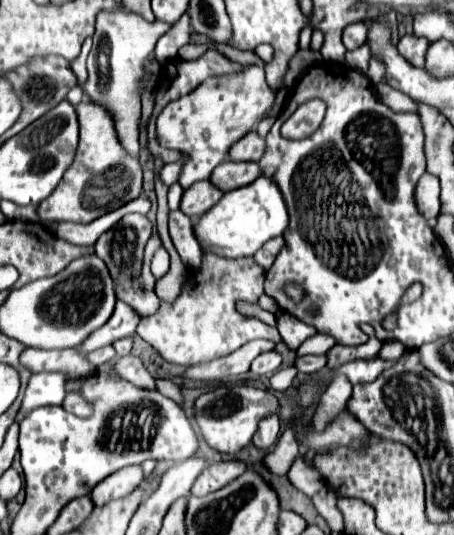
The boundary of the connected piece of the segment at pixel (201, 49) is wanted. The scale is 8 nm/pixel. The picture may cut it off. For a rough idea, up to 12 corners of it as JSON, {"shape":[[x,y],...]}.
{"shape":[[190,44],[180,48],[182,60],[202,56],[208,46]]}

